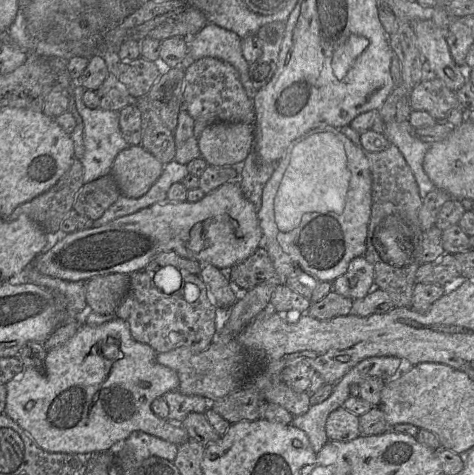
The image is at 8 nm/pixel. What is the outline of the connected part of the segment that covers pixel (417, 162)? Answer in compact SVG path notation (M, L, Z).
M408 120L390 121L384 125L384 136L388 142L395 145L410 167L419 188L419 195L423 200L435 188L423 169L423 160L429 146L414 136L414 128Z

